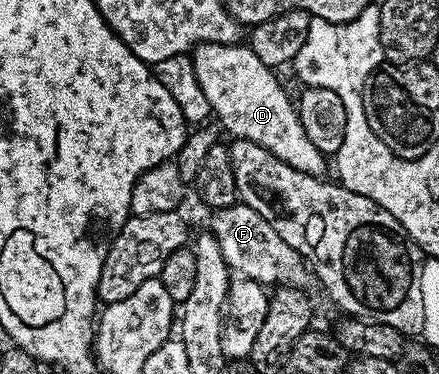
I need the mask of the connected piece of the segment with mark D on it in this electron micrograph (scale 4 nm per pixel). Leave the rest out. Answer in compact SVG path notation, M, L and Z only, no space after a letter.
M202 43L192 50L191 60L195 79L199 81L203 95L207 95L210 110L215 114L215 117L218 117L216 120L219 122L220 128L226 134L227 132L230 133L228 135L230 138L255 143L259 147L271 151L271 155L283 159L283 163L287 163L312 177L321 177L324 174L325 161L327 161L326 154L321 153L319 147L315 147L315 143L311 143L311 139L307 139L294 102L292 100L289 102L284 87L277 82L277 77L273 74L276 72L270 66L262 63L259 55L255 55L255 51L251 51L248 44Z

